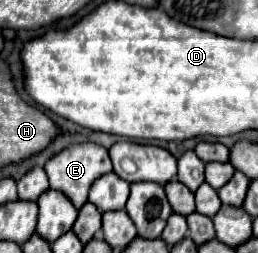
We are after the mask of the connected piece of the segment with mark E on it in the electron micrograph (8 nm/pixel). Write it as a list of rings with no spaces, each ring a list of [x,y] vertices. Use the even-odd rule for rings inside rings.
[[[74,144],[68,146],[66,150],[62,150],[60,154],[56,154],[52,160],[46,162],[46,174],[50,178],[50,188],[62,192],[66,198],[70,198],[70,202],[76,206],[76,210],[80,210],[86,202],[88,202],[88,190],[90,186],[104,174],[112,172],[112,162],[108,156],[108,150],[98,146],[98,144]]]

